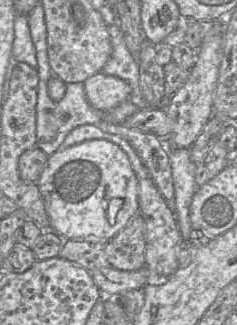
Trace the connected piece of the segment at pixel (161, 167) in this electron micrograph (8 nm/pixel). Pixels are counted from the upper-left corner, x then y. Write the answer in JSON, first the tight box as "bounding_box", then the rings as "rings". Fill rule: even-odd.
{"bounding_box":[99,124,175,209],"rings":[[[103,124],[99,126],[110,134],[126,139],[155,182],[169,206],[174,209],[175,190],[171,172],[169,149],[163,139],[153,133],[131,129],[122,124]]]}

